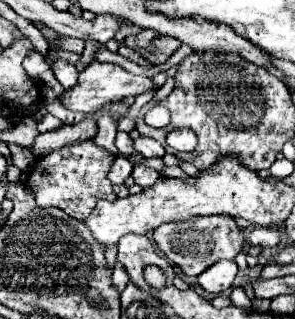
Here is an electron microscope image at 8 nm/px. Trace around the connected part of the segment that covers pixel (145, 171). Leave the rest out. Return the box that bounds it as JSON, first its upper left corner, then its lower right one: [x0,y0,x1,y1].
[132,166,160,188]

